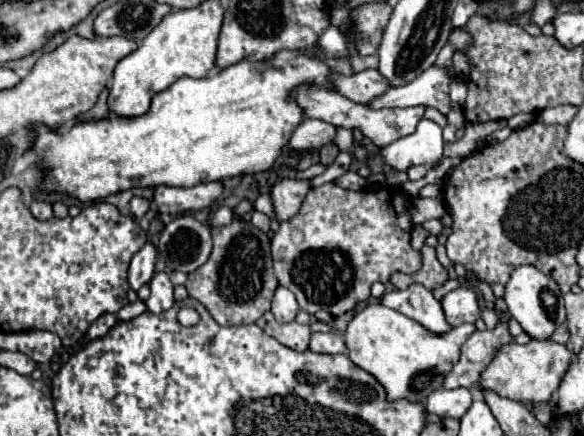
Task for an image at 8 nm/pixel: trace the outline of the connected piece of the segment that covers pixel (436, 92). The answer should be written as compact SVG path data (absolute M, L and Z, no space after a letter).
M430 66L418 78L408 82L406 86L392 88L386 96L370 102L370 108L408 108L408 106L432 106L442 114L450 112L450 84L454 78L448 74L448 68Z

